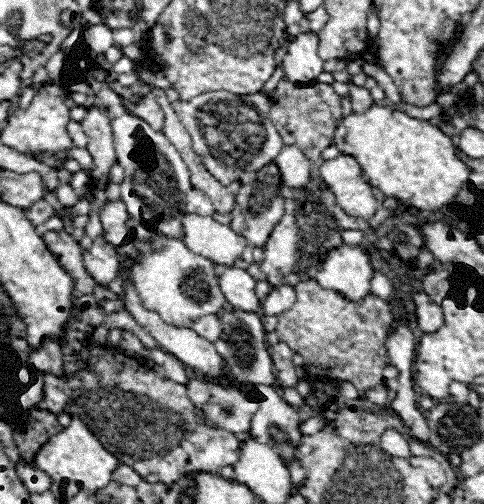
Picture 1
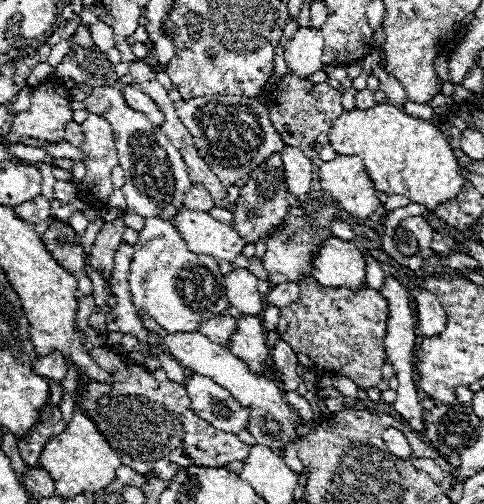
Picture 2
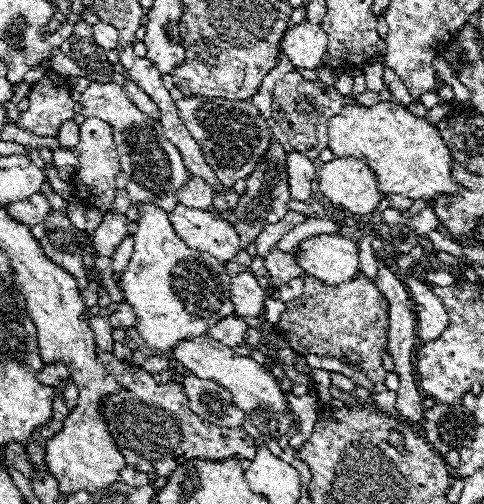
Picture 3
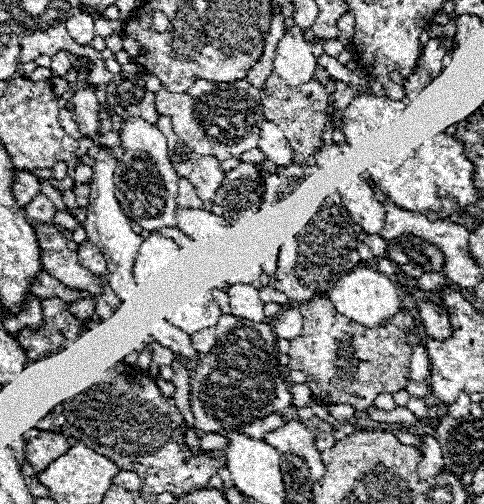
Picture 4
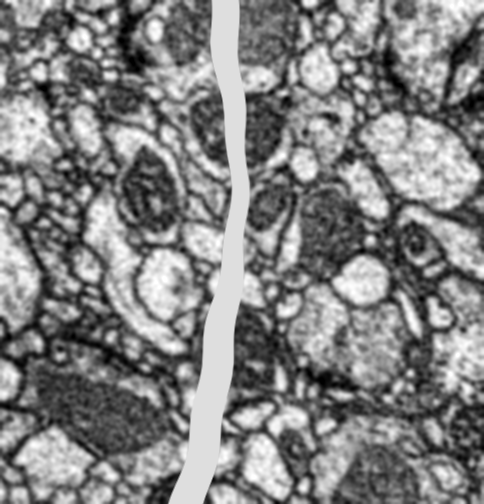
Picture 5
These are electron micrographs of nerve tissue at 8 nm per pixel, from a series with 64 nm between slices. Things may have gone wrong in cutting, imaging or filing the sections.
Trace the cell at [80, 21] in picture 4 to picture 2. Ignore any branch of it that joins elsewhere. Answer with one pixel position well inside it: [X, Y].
[103, 37]

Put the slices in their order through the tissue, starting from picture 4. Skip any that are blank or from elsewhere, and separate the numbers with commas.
4, 5, 1, 2, 3

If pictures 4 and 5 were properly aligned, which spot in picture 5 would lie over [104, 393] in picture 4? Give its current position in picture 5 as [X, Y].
[76, 378]

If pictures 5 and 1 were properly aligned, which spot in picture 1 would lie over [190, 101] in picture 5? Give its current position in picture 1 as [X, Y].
[199, 102]

